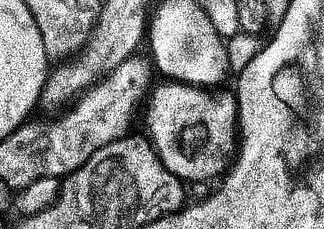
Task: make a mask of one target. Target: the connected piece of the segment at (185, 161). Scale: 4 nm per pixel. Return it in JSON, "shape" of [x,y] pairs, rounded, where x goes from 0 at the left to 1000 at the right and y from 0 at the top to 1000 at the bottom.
{"shape":[[[552,358],[500,362],[478,376],[451,459],[451,546],[469,598],[469,642],[485,659],[519,751],[571,803],[630,799],[701,751],[713,659],[725,646],[738,507],[719,419],[660,424],[660,406],[617,376],[559,371]]]}

